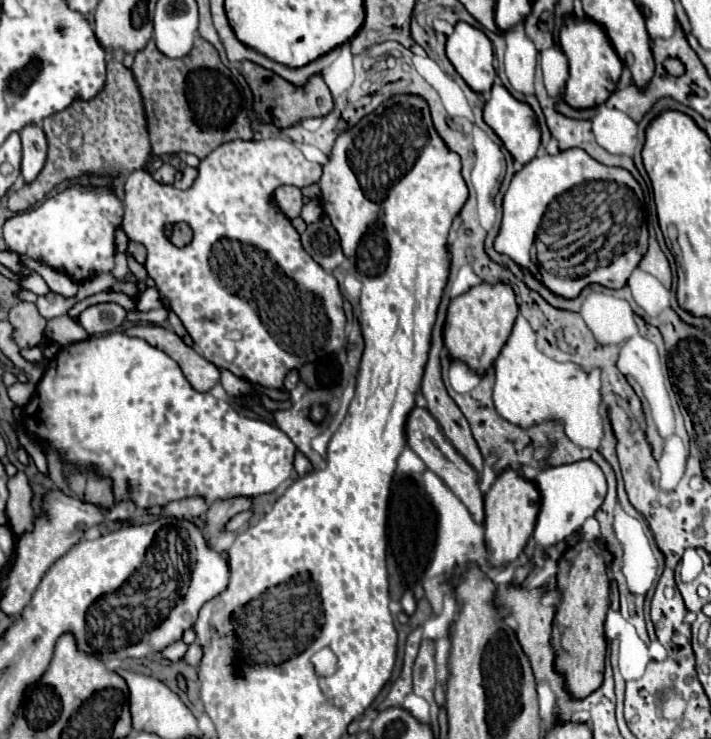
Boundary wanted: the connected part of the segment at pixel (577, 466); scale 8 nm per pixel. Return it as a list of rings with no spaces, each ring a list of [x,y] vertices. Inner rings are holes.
[[[579,460],[573,464],[561,464],[561,466],[551,466],[541,470],[535,478],[533,484],[537,486],[541,494],[541,506],[539,506],[539,516],[535,524],[535,544],[539,550],[547,550],[577,530],[581,530],[583,522],[591,518],[599,506],[603,504],[603,498],[607,494],[607,482],[601,472],[601,468],[591,462],[591,460]]]

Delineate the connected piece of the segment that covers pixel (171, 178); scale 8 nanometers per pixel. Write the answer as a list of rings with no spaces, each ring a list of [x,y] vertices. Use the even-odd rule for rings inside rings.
[[[163,164],[159,170],[153,172],[153,178],[161,184],[173,184],[175,182],[175,168],[169,164]]]

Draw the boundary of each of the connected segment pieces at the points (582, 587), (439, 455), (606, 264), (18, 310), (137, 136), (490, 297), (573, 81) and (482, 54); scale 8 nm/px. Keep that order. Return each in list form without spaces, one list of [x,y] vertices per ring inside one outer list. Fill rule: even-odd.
[[[575,542],[559,558],[557,588],[559,604],[553,618],[551,646],[555,650],[555,672],[565,678],[565,690],[575,700],[583,700],[603,684],[607,642],[603,622],[609,608],[609,578],[605,574],[611,554],[597,542]]]
[[[415,406],[409,412],[407,424],[405,424],[405,436],[407,436],[407,446],[425,462],[425,466],[431,472],[435,472],[463,500],[463,504],[467,504],[467,508],[471,508],[471,514],[475,516],[475,520],[479,520],[479,524],[483,524],[483,494],[479,490],[479,476],[465,462],[465,458],[459,456],[459,452],[445,440],[439,424],[425,408]]]
[[[569,148],[557,156],[537,156],[513,176],[503,196],[501,228],[493,246],[499,254],[505,254],[517,262],[553,294],[567,300],[577,298],[589,284],[601,284],[617,290],[627,284],[627,278],[647,252],[647,222],[645,214],[635,208],[635,202],[643,202],[643,192],[631,174],[623,168],[609,168],[593,160],[581,148]]]
[[[17,304],[9,312],[9,322],[13,326],[13,338],[19,348],[33,348],[41,342],[47,320],[39,316],[35,304]]]
[[[111,54],[107,56],[107,78],[103,90],[91,100],[75,100],[65,110],[47,116],[41,122],[41,128],[49,144],[45,168],[31,184],[25,184],[21,190],[7,194],[7,210],[11,214],[29,210],[63,180],[73,180],[83,174],[117,178],[121,170],[133,172],[143,168],[151,154],[145,110],[137,82],[131,70],[127,70]]]
[[[479,284],[457,296],[449,304],[443,326],[443,342],[449,350],[449,356],[465,362],[473,372],[485,374],[507,342],[517,314],[519,310],[515,304],[515,294],[509,284]]]
[[[567,16],[561,28],[561,46],[569,60],[569,80],[565,84],[563,100],[575,110],[601,106],[615,92],[623,72],[623,64],[609,44],[603,28],[587,18],[579,22],[575,20],[575,16]]]
[[[459,22],[455,32],[447,38],[447,58],[473,92],[485,94],[491,90],[495,56],[491,40],[479,28]]]

